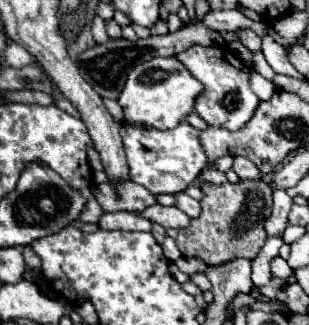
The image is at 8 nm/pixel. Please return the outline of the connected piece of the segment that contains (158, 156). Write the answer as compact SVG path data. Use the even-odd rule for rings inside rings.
M186 121L166 131L146 127L146 125L124 123L120 129L120 135L128 157L130 179L144 185L154 195L184 191L188 185L192 185L192 181L202 173L206 165L206 157L200 145L200 131L188 125Z

